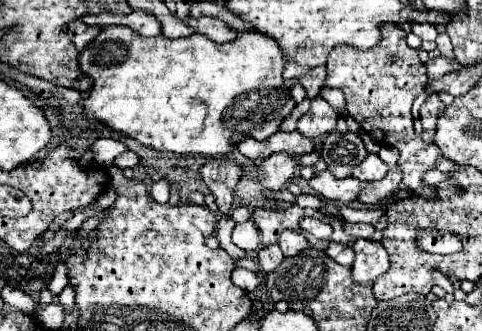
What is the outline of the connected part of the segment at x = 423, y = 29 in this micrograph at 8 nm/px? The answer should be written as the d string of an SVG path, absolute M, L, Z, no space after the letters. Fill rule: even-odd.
M412 23L412 33L416 33L422 41L434 41L438 35L432 23Z

